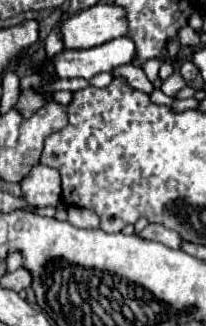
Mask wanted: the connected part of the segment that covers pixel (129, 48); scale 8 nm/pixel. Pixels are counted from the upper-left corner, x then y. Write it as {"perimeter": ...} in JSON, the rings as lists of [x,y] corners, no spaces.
{"perimeter":[[[118,37],[96,49],[70,49],[60,53],[54,59],[56,75],[66,77],[84,77],[92,79],[96,73],[114,71],[120,65],[132,63],[136,59],[136,43],[130,37]]]}

